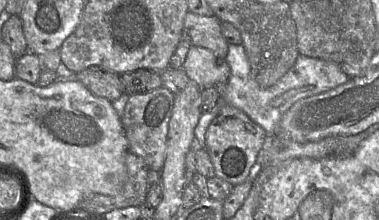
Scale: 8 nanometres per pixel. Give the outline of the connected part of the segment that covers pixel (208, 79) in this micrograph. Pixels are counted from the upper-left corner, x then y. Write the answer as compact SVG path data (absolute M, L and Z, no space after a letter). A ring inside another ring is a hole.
M194 45L190 47L182 69L189 80L197 83L202 89L227 82L230 76L230 67L225 60L207 48Z

